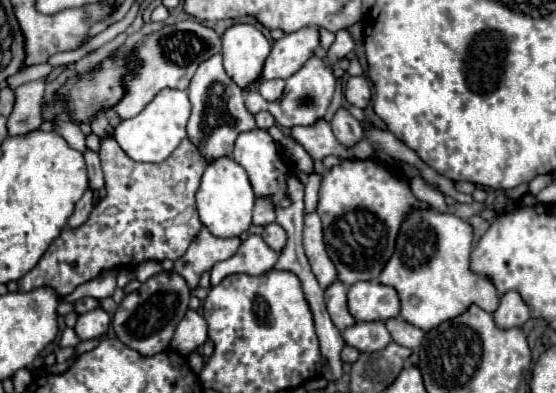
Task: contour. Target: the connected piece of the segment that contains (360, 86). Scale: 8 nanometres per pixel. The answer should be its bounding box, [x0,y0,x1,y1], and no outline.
[346,76,372,108]

